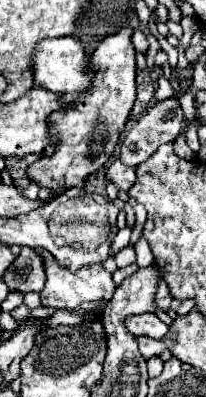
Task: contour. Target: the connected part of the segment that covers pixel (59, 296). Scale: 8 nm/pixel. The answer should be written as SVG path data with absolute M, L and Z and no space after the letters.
M36 248L36 252L42 256L44 270L46 270L46 284L40 292L42 306L52 306L52 308L60 310L60 308L76 308L82 302L96 302L96 300L110 300L112 298L114 280L112 280L112 274L106 272L102 264L90 264L90 266L78 268L76 272L70 272L68 268L58 266L54 256L48 254L48 250Z

